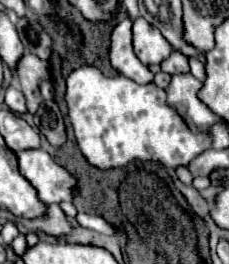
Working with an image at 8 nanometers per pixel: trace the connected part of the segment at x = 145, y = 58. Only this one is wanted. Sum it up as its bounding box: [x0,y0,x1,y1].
[132,17,170,63]

